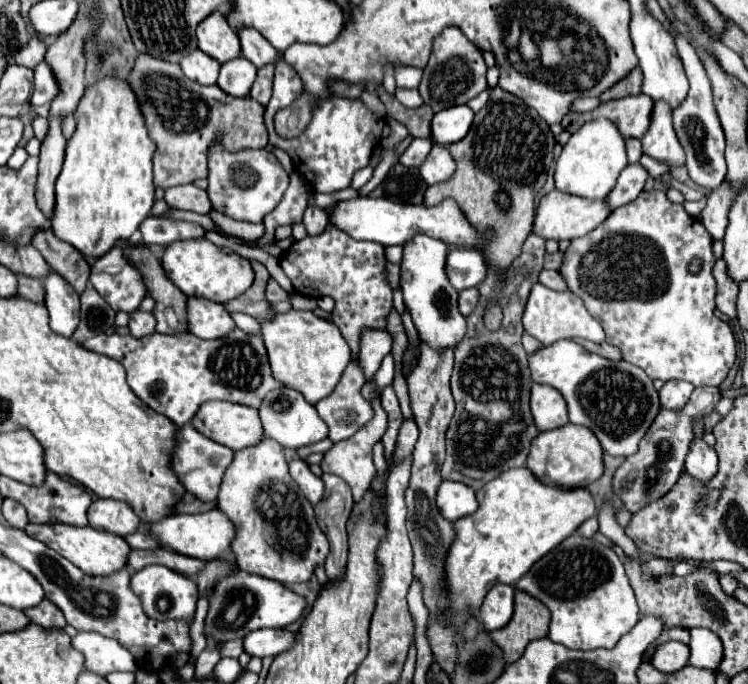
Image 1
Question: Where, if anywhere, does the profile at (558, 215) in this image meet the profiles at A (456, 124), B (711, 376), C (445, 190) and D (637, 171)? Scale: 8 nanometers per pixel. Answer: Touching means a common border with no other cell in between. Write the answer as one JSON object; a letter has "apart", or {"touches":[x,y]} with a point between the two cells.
{"A":"apart","B":{"touches":[592,229]},"C":{"touches":[534,218]},"D":{"touches":[606,206]}}

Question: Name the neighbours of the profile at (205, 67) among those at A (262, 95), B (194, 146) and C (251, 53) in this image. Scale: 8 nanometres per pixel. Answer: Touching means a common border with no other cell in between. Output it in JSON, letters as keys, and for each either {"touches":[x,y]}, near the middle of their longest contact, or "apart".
{"A":"apart","B":{"touches":[191,80]},"C":"apart"}

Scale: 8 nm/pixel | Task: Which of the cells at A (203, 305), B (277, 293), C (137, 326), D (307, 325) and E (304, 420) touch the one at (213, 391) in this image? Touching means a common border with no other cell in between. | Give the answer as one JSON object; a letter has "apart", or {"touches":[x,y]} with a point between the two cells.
{"A":{"touches":[210,339]},"B":"apart","C":{"touches":[142,337]},"D":{"touches":[269,362]},"E":{"touches":[267,393]}}

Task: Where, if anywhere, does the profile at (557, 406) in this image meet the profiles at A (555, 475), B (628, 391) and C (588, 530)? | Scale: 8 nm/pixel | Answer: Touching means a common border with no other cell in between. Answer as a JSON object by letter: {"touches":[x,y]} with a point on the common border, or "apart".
{"A":{"touches":[553,428]},"B":{"touches":[559,393]},"C":"apart"}

